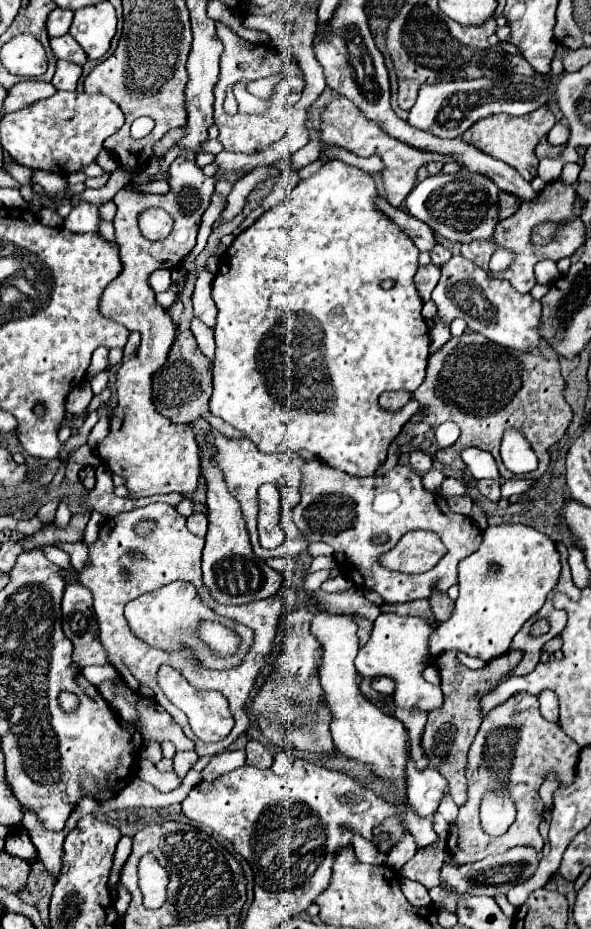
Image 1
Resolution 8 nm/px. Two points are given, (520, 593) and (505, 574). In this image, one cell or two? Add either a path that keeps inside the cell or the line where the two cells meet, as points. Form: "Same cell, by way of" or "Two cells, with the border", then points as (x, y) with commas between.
Same cell, by way of (513, 581)

